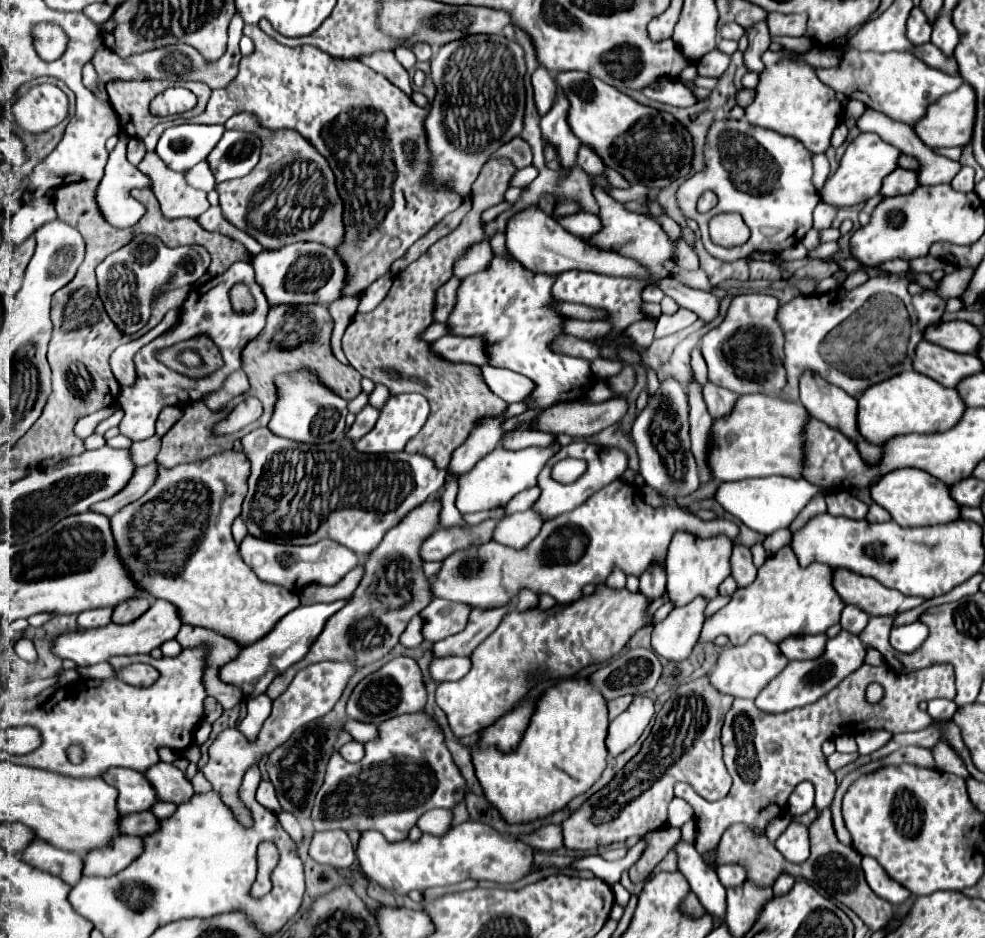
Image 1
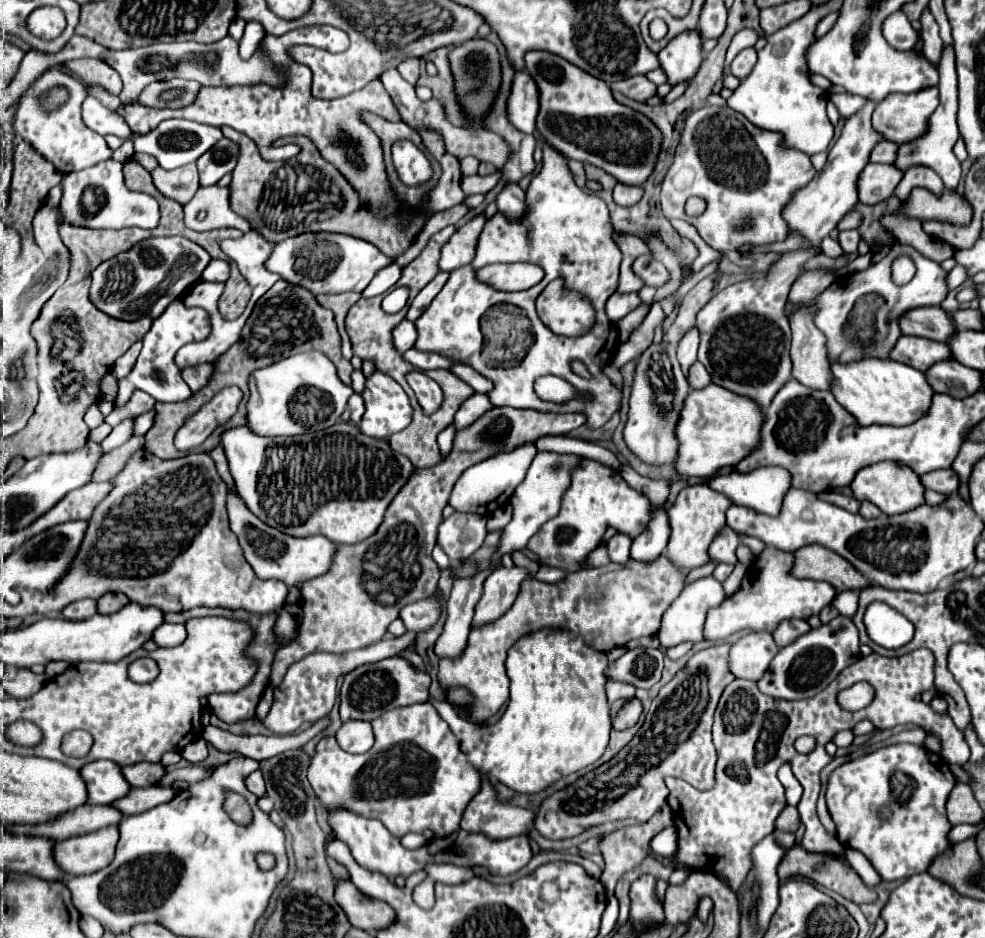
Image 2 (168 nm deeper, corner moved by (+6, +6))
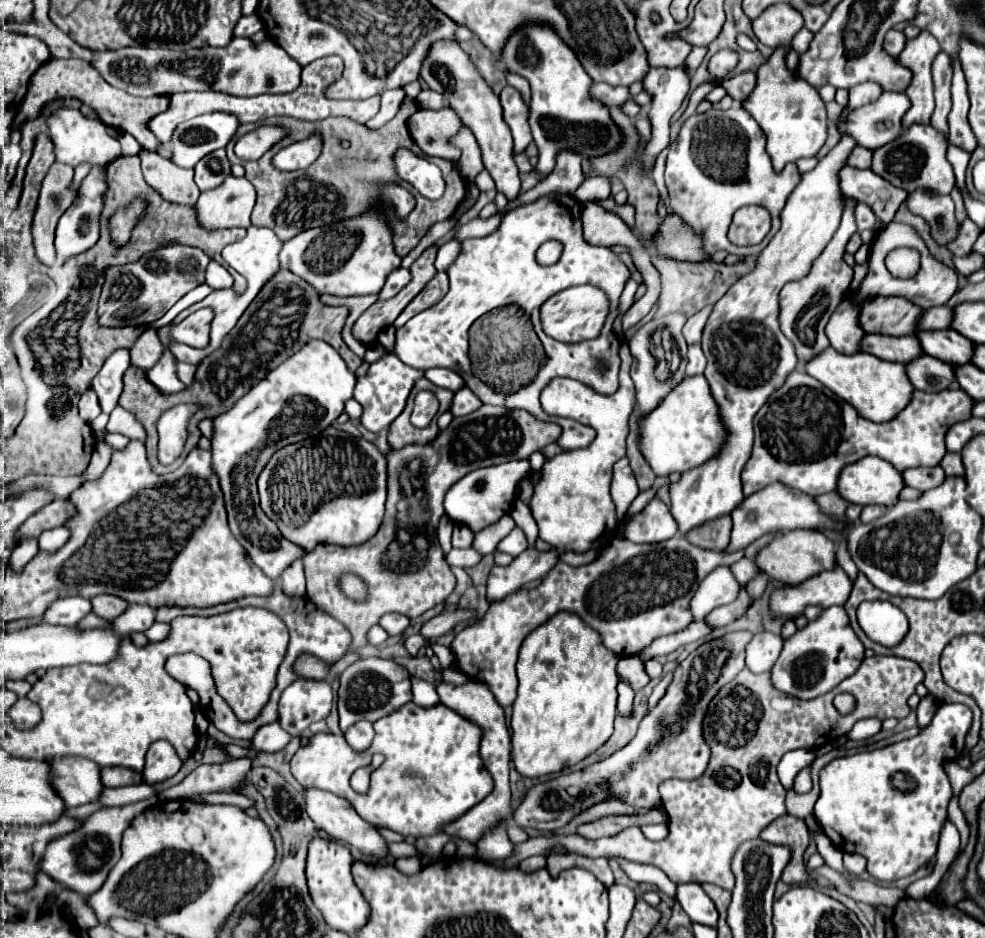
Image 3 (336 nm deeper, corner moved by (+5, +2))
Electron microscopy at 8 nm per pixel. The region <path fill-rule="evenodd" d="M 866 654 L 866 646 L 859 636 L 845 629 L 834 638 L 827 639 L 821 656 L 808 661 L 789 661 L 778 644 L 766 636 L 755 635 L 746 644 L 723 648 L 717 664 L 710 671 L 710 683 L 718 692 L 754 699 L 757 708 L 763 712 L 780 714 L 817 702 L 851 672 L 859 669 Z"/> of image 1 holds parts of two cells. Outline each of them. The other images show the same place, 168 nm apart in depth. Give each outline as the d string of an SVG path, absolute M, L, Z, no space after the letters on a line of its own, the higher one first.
M843 629L834 638L827 639L825 650L818 658L788 662L783 671L761 690L754 699L755 704L759 710L773 714L813 704L839 685L851 672L859 669L866 654L866 646L861 643L859 636Z
M755 635L746 644L723 648L717 664L710 671L710 683L718 692L738 698L756 699L761 690L783 671L788 662L790 661L783 655L778 644L768 640L766 636Z

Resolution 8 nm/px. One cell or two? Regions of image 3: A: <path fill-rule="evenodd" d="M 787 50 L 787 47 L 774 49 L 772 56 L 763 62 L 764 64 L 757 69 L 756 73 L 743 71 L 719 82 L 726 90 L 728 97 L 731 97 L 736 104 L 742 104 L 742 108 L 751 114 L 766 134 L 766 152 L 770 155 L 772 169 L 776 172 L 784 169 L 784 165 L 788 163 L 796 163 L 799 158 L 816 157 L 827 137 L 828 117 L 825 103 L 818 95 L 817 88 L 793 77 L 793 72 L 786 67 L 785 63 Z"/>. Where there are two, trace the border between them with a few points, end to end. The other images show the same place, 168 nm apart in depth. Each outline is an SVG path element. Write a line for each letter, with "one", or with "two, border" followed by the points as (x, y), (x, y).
A: two, border (756, 73), (755, 88), (742, 104)

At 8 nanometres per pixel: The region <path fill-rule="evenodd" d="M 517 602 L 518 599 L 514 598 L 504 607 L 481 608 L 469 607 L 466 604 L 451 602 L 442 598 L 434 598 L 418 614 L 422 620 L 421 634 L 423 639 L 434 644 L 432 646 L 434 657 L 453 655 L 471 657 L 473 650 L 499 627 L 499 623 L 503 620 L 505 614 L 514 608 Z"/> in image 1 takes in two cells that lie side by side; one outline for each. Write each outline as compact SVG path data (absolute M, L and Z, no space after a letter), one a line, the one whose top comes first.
M434 598L418 614L422 620L421 634L423 639L433 644L458 634L468 624L472 607L463 603Z
M514 598L504 607L472 607L468 624L461 632L453 634L453 636L449 636L449 638L445 638L445 640L441 640L432 646L434 657L453 655L471 657L473 650L499 627L499 623L505 614L514 608L517 602L518 599Z

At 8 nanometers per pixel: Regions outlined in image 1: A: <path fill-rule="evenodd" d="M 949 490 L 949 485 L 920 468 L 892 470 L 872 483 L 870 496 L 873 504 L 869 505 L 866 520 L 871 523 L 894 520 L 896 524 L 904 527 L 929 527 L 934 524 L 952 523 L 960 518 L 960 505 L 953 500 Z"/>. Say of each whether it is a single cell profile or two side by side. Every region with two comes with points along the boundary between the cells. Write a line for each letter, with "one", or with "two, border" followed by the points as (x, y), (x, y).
A: two, border (873, 503), (884, 507), (892, 519)

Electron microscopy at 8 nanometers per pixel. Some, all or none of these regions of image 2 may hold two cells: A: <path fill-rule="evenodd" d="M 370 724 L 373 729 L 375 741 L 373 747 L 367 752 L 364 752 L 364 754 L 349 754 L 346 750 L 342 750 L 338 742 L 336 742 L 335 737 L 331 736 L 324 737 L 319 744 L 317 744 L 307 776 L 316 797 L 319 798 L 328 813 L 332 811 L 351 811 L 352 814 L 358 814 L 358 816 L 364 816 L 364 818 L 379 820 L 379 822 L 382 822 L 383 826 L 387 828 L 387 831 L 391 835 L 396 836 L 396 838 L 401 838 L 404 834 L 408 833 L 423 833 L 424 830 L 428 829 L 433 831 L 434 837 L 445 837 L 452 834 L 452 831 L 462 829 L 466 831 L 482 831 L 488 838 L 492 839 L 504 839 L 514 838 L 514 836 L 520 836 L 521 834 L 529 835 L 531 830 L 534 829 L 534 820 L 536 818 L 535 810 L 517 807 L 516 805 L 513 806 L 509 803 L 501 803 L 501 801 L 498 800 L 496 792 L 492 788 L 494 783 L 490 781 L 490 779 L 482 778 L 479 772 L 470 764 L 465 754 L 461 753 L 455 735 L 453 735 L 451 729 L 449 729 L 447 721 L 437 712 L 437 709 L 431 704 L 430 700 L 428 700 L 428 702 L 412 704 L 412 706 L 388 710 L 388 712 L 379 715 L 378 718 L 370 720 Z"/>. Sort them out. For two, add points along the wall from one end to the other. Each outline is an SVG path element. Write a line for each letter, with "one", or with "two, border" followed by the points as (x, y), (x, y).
A: two, border (482, 778), (480, 789), (462, 811), (459, 820), (460, 828)

